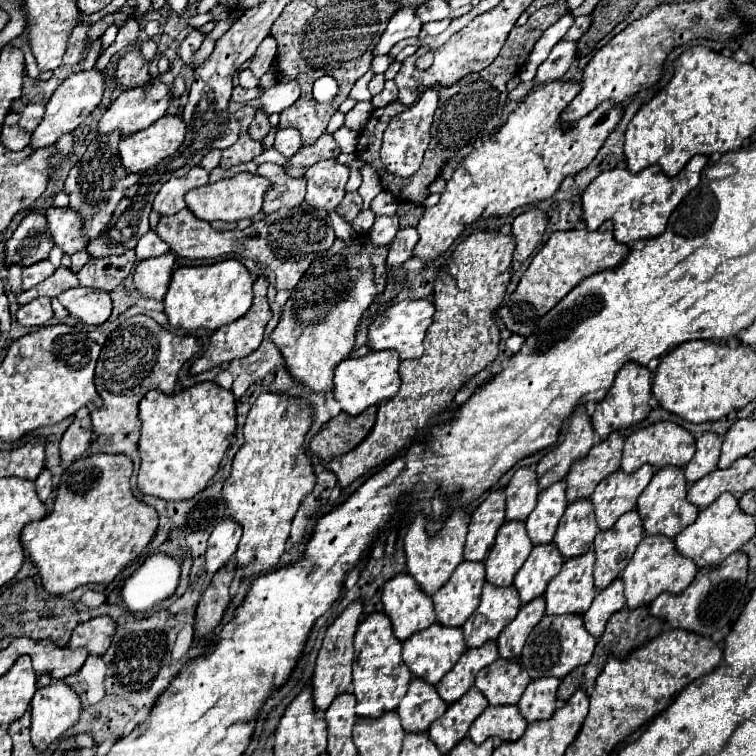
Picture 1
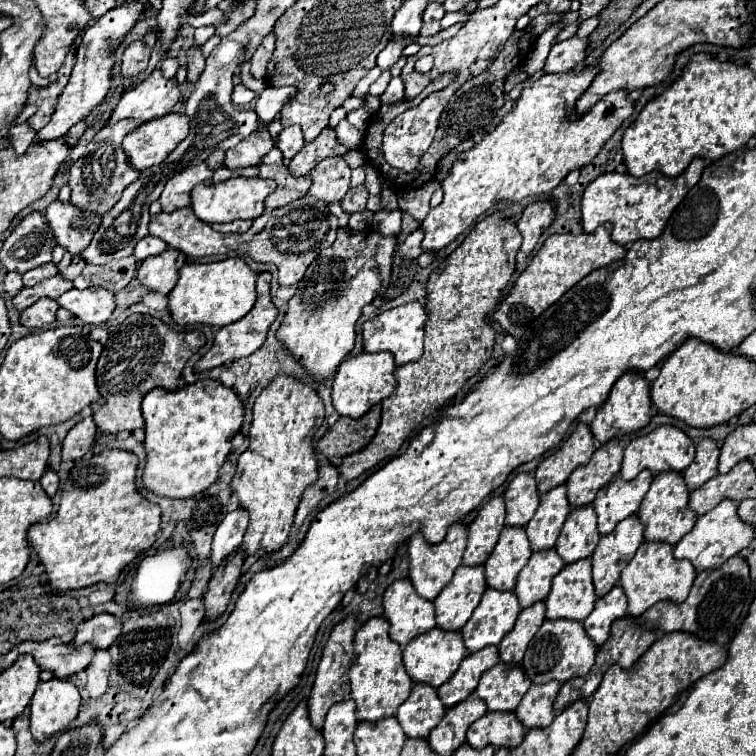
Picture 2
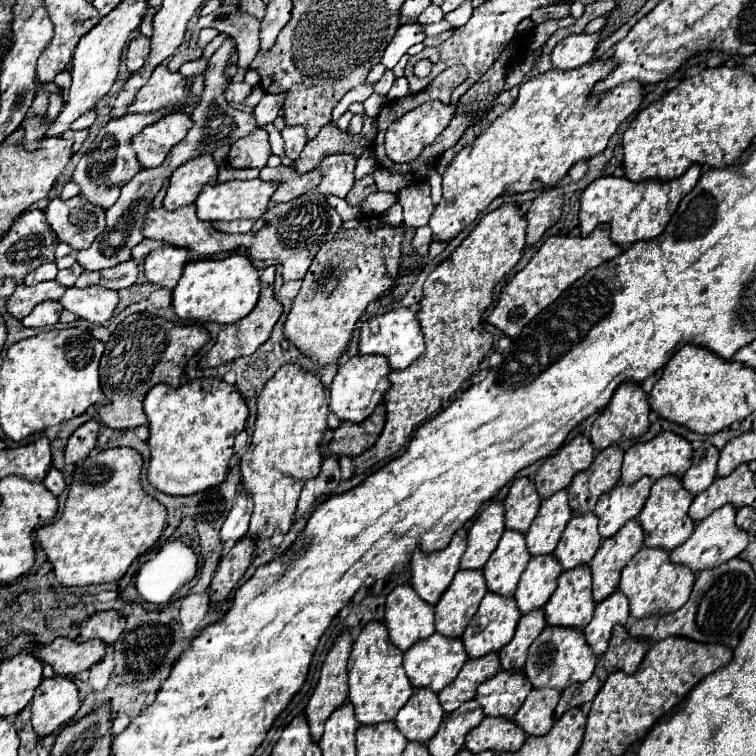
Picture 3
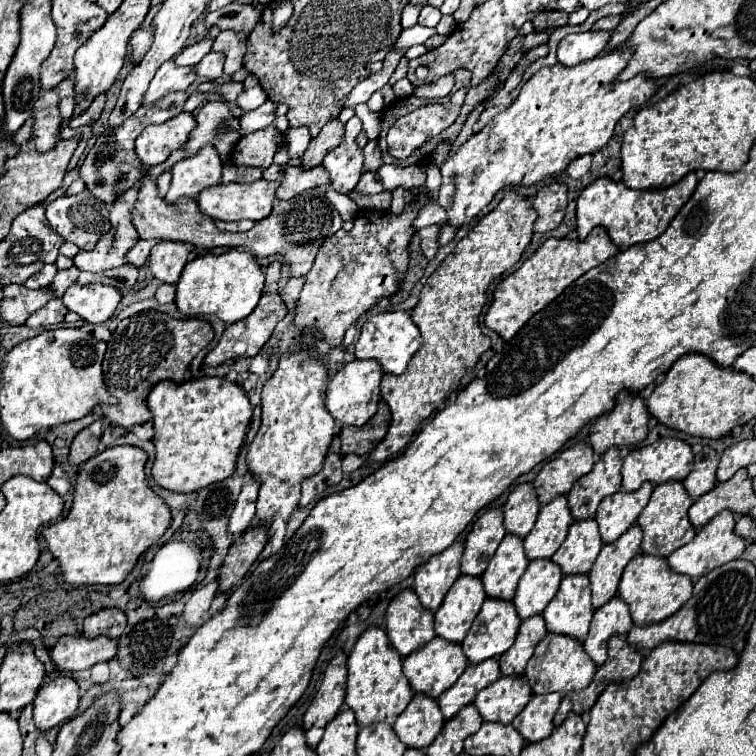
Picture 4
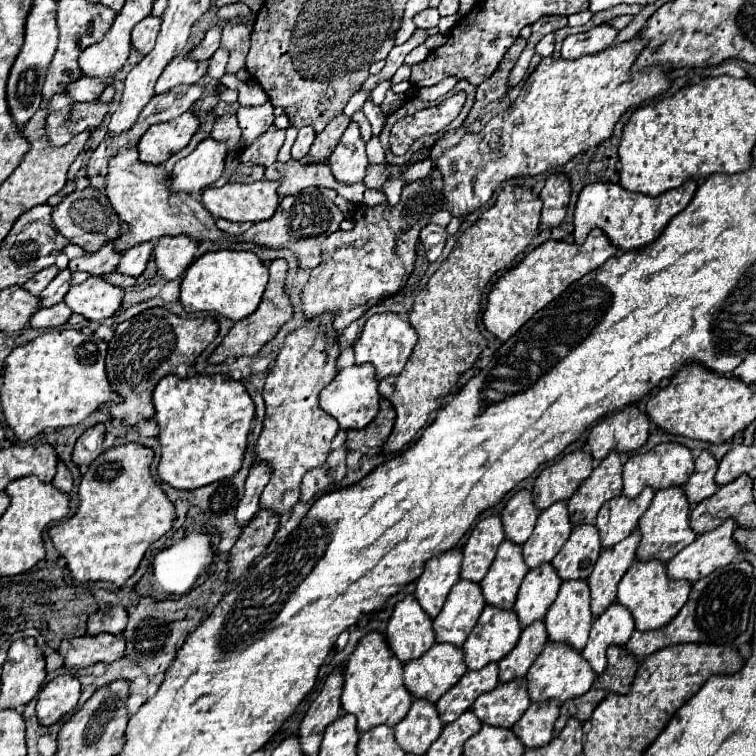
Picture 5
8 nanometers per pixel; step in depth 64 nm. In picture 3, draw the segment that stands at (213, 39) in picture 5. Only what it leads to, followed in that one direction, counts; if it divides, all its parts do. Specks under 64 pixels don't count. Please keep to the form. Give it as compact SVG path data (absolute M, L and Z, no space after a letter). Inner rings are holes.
M192 48L192 50L176 52L176 54L170 58L170 62L166 64L166 68L168 68L170 72L176 72L184 62L188 62L188 60L196 60L196 58L200 58L200 56L202 56L202 48Z

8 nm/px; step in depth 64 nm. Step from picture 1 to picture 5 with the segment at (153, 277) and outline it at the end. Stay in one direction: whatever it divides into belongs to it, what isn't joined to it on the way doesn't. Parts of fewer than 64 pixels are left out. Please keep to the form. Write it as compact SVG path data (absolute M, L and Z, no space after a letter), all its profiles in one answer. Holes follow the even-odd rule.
M162 236L154 248L154 262L158 276L166 280L176 280L194 260L194 252L198 248L196 240L188 240L188 236Z

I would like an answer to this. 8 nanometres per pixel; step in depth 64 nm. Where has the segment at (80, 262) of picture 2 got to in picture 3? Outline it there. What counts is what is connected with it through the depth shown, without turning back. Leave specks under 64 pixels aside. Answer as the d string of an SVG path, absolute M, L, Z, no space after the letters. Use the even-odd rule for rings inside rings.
M74 262L70 268L60 270L60 272L58 272L58 276L56 276L56 280L58 280L60 284L74 286L74 282L76 282L76 278L78 278L80 274L82 274L82 268L80 268L80 264L78 264L78 262Z

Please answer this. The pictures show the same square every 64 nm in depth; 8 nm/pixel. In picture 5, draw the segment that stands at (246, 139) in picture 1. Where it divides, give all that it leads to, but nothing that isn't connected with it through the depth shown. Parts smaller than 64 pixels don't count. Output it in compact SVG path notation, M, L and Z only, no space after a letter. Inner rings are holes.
M270 126L262 136L258 136L250 146L242 148L240 162L252 162L258 166L272 166L276 162L278 150L284 144L284 130Z

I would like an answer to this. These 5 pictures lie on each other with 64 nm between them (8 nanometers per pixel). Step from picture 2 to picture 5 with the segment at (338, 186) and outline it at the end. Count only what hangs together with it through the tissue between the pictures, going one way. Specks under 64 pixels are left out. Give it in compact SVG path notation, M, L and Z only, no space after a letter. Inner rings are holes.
M352 120L352 124L346 128L342 140L338 142L336 150L326 160L326 166L332 170L334 178L342 184L356 184L362 182L368 158L364 152L364 142L360 138L358 124Z

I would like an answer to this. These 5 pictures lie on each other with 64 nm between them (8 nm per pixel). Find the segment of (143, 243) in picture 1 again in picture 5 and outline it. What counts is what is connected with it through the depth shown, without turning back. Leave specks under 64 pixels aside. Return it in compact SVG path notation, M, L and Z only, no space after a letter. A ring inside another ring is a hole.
M144 242L144 244L136 244L134 248L122 252L122 260L118 264L118 272L122 274L128 274L128 276L140 276L146 268L146 262L152 254L152 248L154 248L154 242Z

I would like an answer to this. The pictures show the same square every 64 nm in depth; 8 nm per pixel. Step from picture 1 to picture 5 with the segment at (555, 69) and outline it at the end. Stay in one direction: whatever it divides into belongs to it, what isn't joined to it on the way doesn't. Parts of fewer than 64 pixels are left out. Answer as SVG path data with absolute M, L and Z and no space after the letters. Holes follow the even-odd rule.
M608 24L596 26L588 32L582 32L582 34L572 34L562 42L560 54L564 60L576 60L576 58L582 58L588 54L602 52L604 48L612 46L616 34L618 32L614 28L610 28Z

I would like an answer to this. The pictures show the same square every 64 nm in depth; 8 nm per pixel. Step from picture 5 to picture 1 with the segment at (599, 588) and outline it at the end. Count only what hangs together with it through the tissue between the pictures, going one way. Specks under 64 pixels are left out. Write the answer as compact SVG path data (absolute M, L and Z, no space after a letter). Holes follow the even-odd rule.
M636 508L622 514L610 530L602 530L596 534L594 538L596 588L606 588L614 578L622 574L642 538L644 528Z

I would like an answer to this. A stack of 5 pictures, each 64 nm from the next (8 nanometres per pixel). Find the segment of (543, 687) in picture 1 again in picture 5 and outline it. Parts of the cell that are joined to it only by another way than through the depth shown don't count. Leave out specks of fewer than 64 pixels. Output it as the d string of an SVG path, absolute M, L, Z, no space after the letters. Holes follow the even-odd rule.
M550 698L546 702L532 702L522 718L512 726L514 734L524 742L526 748L544 746L552 740L554 722L558 716L560 702Z

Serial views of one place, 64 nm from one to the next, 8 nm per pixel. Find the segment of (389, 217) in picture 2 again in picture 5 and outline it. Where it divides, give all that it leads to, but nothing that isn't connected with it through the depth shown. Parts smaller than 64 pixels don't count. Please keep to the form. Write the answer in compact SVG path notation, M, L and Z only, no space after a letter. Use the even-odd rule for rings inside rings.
M386 180L386 184L384 184L382 190L384 190L390 206L396 206L396 204L400 202L402 188L404 188L404 182L402 182L402 180Z

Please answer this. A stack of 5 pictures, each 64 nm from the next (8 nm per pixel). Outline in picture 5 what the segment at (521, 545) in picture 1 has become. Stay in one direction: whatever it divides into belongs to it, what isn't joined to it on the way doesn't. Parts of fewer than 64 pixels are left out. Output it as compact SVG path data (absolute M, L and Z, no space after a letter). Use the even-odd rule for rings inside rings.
M504 540L496 552L488 574L480 582L486 602L500 608L512 608L526 572L528 566L522 558L522 546Z

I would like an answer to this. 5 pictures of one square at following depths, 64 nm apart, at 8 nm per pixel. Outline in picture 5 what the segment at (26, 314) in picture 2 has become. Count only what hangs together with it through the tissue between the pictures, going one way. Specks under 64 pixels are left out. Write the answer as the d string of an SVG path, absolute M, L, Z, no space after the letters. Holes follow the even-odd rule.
M58 302L50 308L40 308L32 320L30 320L30 326L32 328L56 328L56 326L62 326L66 324L66 320L70 318L72 310L64 304L64 302Z

